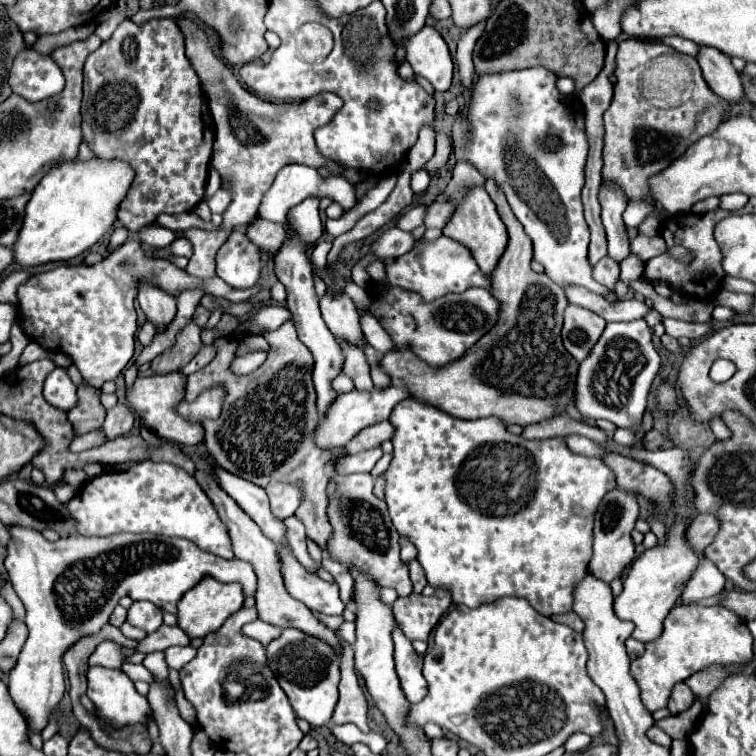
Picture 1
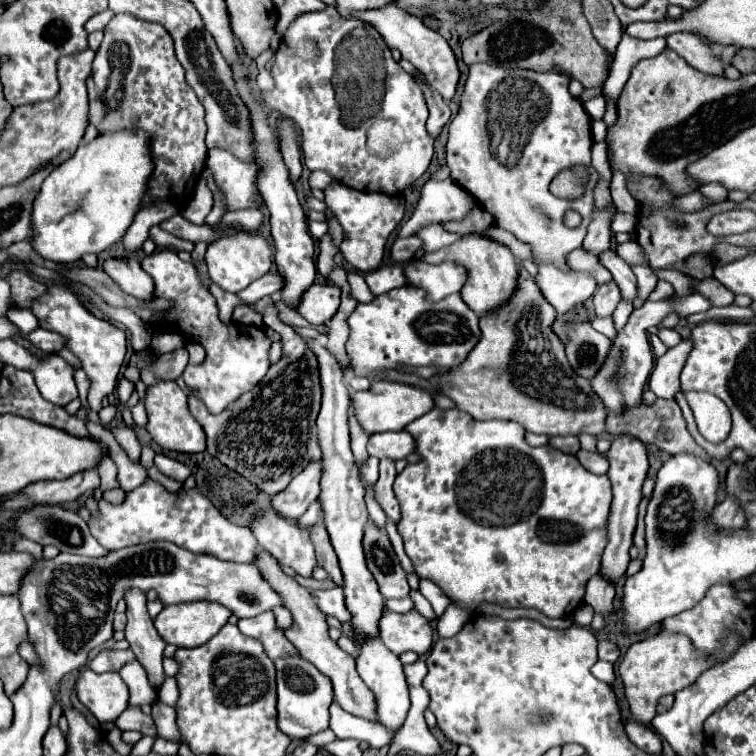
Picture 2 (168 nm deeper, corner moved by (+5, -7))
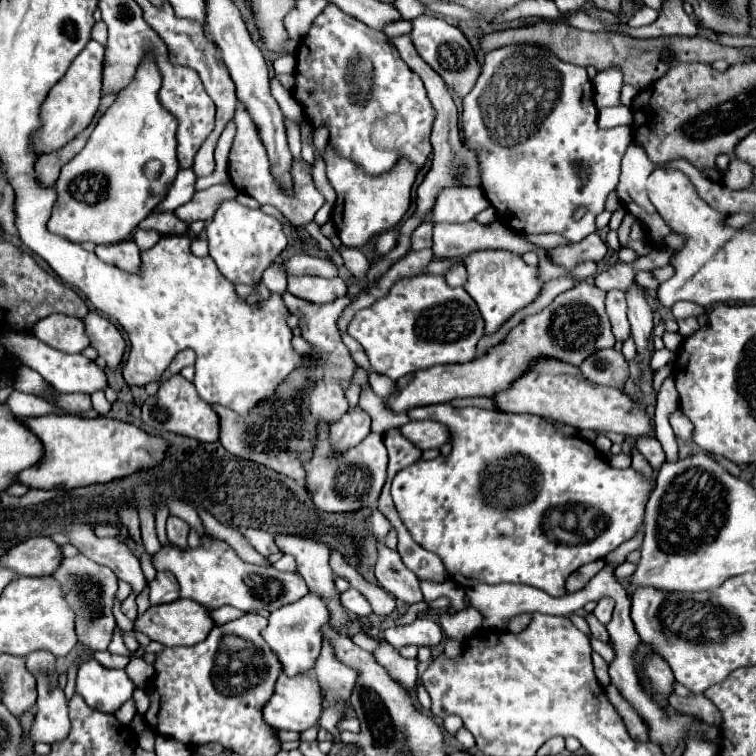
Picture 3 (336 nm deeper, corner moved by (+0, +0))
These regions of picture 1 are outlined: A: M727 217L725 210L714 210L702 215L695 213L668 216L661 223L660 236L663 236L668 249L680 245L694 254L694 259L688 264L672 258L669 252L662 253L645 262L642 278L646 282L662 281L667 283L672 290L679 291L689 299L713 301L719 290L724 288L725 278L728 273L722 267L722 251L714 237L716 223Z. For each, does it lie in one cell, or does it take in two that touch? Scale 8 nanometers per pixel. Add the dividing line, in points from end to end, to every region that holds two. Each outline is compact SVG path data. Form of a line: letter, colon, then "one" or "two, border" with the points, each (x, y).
A: one

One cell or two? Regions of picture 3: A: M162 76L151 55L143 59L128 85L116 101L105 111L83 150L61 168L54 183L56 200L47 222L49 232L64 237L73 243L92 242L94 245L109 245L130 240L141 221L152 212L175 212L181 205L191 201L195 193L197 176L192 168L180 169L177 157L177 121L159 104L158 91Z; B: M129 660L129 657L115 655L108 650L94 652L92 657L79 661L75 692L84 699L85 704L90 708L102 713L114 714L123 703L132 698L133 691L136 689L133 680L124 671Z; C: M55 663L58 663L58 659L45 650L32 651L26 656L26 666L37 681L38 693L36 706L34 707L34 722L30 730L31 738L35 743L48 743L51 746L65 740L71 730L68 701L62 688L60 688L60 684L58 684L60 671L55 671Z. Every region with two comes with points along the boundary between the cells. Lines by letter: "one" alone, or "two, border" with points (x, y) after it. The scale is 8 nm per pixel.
A: two, border (180, 169), (169, 185), (166, 194), (152, 209), (153, 211)
B: two, border (90, 657), (106, 668), (123, 669)
C: one

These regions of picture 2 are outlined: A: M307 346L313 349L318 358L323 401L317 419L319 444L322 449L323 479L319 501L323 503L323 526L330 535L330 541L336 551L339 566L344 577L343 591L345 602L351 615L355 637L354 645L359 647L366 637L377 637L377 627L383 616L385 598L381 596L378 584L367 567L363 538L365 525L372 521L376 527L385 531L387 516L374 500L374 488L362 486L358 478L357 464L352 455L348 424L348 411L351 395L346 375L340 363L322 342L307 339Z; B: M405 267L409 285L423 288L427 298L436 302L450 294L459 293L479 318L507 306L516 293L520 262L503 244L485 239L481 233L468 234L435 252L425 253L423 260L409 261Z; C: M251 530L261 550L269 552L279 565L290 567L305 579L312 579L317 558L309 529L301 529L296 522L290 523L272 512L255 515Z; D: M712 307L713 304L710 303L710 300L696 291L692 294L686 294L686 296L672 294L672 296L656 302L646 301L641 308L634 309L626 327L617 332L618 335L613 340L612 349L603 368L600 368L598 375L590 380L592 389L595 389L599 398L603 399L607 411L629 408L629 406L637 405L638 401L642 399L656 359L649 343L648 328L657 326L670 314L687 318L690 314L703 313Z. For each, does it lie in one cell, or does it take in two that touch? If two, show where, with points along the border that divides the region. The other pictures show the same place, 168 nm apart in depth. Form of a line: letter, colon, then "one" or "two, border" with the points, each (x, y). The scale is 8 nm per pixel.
A: two, border (365, 487), (363, 498), (367, 517), (370, 520)
B: two, border (422, 261), (436, 263), (449, 260), (459, 264), (465, 270), (466, 276), (459, 293)
C: one
D: one

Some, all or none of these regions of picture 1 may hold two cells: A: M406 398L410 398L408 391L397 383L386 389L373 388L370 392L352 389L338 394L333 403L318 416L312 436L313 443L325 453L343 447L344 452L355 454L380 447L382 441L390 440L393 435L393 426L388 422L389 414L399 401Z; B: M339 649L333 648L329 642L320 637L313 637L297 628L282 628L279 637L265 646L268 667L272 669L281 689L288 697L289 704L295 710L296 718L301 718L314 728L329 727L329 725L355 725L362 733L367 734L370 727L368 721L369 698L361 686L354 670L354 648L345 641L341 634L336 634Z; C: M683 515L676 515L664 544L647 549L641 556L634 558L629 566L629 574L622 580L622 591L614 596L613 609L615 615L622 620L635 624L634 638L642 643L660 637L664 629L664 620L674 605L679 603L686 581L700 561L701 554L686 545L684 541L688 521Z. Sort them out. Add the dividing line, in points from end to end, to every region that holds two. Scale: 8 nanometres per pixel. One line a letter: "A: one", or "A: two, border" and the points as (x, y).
A: two, border (387, 420), (368, 424), (361, 428), (343, 447)
B: two, border (339, 649), (339, 682), (337, 686), (337, 699), (329, 719), (331, 723)
C: one

